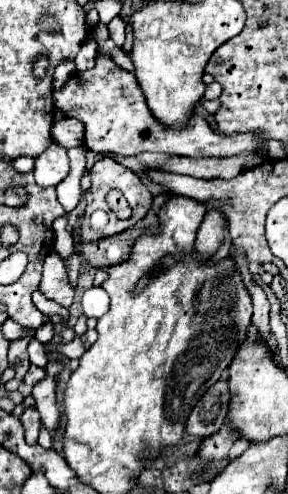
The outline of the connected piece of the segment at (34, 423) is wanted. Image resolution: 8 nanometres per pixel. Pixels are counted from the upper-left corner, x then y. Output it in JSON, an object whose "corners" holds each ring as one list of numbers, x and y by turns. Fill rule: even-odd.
{"corners":[[35,407,27,409,21,417,23,421,23,427,25,427,25,439,29,445,37,445,37,439,39,439,39,429,41,429,41,419,39,419,39,413]]}

